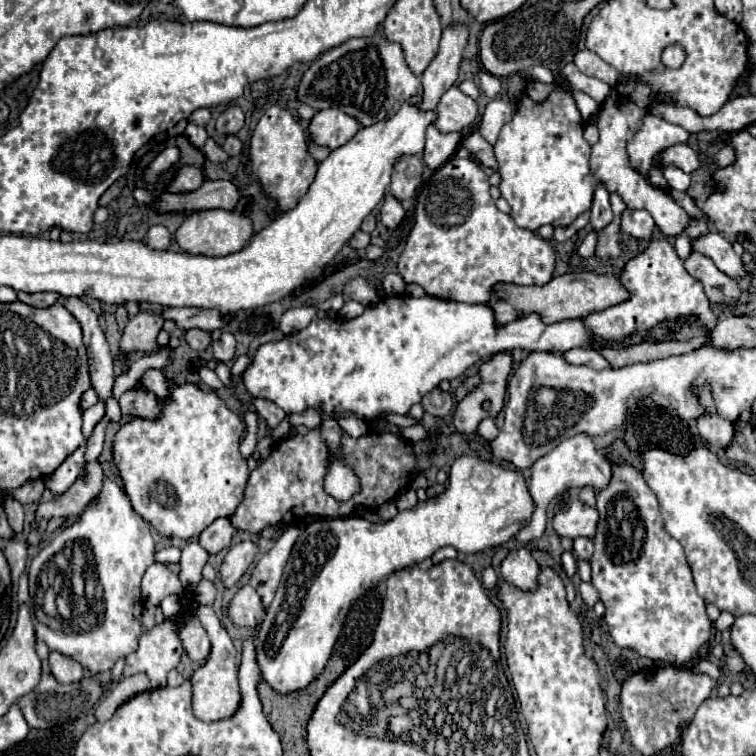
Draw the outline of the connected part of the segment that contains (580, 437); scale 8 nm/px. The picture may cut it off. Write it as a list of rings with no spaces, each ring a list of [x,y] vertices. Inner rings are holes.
[[[575,434],[573,438],[563,440],[553,452],[549,452],[547,456],[539,458],[533,466],[531,466],[531,476],[527,482],[529,494],[533,498],[533,514],[527,526],[523,526],[517,534],[515,540],[519,544],[529,544],[531,540],[537,540],[543,532],[545,532],[545,522],[547,522],[547,506],[551,504],[553,498],[557,498],[563,492],[569,492],[571,488],[581,488],[581,486],[593,486],[597,490],[605,488],[611,480],[611,468],[609,462],[603,458],[601,450],[595,448],[595,442],[591,436],[587,434]]]

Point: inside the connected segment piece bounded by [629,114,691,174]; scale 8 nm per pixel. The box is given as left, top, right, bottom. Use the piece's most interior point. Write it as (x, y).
(655, 134)

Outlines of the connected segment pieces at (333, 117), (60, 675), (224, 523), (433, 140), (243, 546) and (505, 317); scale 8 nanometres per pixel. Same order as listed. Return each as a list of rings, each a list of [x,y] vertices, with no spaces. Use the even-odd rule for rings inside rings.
[[[327,108],[315,114],[315,118],[311,120],[309,132],[313,142],[335,150],[347,144],[359,128],[361,124],[353,116],[347,116],[345,112],[339,112],[337,108]]]
[[[51,652],[49,654],[49,666],[53,676],[61,682],[61,684],[69,684],[69,682],[79,682],[83,678],[83,666],[77,660],[71,660],[59,652]]]
[[[219,518],[199,534],[199,544],[203,544],[203,548],[209,554],[217,554],[223,548],[231,546],[231,536],[233,534],[235,534],[235,530],[233,530],[229,518]]]
[[[433,124],[427,128],[427,144],[425,144],[425,164],[435,170],[443,166],[455,152],[461,142],[459,132],[443,134]]]
[[[241,542],[227,552],[227,556],[223,558],[221,570],[219,570],[221,582],[225,588],[231,588],[233,584],[239,582],[243,572],[255,560],[255,554],[257,554],[257,546],[253,542]]]
[[[571,272],[553,278],[545,286],[515,286],[515,284],[497,284],[495,294],[499,300],[489,302],[495,310],[495,320],[499,324],[507,324],[517,316],[537,312],[543,322],[553,324],[569,318],[585,318],[593,312],[601,312],[615,304],[621,304],[631,298],[629,290],[621,284],[621,276],[617,274],[597,274],[597,272]]]

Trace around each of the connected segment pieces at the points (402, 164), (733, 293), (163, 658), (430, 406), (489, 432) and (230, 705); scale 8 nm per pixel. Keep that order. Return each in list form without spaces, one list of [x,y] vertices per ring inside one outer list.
[[[405,156],[405,158],[401,158],[395,164],[395,168],[393,168],[389,194],[393,198],[397,198],[399,202],[405,202],[405,200],[413,198],[417,186],[421,184],[423,168],[425,168],[425,164],[417,156]]]
[[[691,252],[691,256],[685,260],[685,268],[693,278],[697,278],[703,284],[705,294],[711,302],[719,306],[729,306],[739,300],[737,282],[723,274],[707,256]]]
[[[165,620],[163,624],[155,626],[153,630],[141,634],[137,650],[125,658],[123,676],[133,676],[133,674],[143,672],[143,674],[149,676],[151,688],[163,688],[167,684],[169,670],[173,670],[179,664],[181,654],[183,654],[183,648],[181,648],[181,642],[179,642],[179,636],[177,636],[177,624],[179,622],[175,622],[175,620]]]
[[[439,388],[431,390],[429,394],[425,394],[423,400],[421,400],[421,404],[423,404],[423,408],[425,408],[427,414],[437,416],[437,418],[445,418],[453,410],[453,400],[451,400],[449,392],[441,392]]]
[[[485,418],[485,420],[482,420],[477,427],[477,434],[484,440],[491,442],[497,436],[497,426],[495,426],[493,418]]]
[[[211,606],[199,608],[199,620],[201,620],[203,628],[207,630],[207,634],[213,642],[213,648],[211,648],[211,654],[209,654],[207,662],[199,670],[195,670],[193,676],[191,676],[191,682],[193,682],[193,714],[203,722],[217,722],[217,720],[231,718],[241,704],[237,664],[235,664],[237,652],[235,652],[235,646],[233,646],[229,634],[219,624]]]

